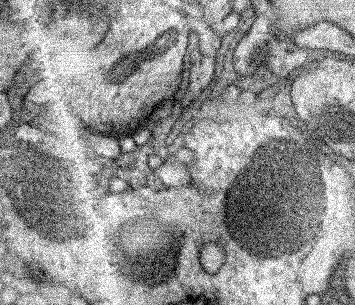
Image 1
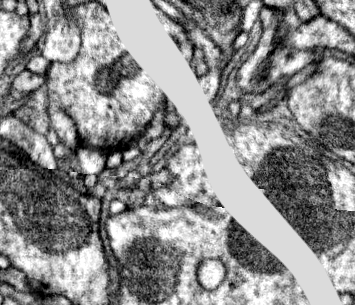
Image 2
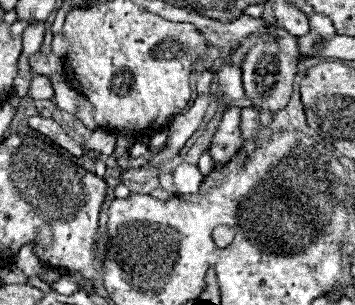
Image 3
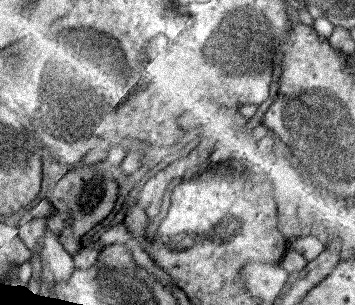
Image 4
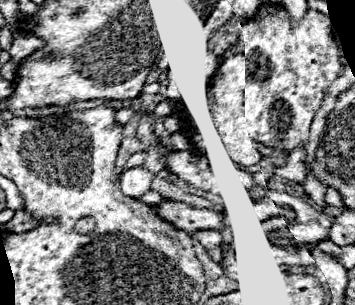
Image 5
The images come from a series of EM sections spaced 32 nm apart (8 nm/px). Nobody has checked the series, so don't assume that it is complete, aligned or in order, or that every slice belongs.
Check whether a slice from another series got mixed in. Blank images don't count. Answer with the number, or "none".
none

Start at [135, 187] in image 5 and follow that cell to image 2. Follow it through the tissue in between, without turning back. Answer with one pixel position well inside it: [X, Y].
[170, 198]

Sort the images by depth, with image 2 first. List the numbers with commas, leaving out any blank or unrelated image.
2, 1, 4, 5, 3

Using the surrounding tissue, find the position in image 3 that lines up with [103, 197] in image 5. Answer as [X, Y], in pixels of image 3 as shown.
[195, 214]

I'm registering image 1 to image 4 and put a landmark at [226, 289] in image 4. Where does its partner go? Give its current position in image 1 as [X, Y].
[113, 11]

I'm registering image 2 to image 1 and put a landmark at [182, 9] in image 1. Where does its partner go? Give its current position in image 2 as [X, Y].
[184, 22]

